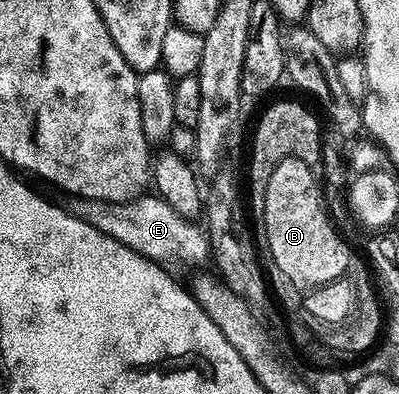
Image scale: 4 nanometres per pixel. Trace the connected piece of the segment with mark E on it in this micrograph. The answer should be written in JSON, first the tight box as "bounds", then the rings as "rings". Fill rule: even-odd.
{"bounds":[73,194,211,268],"rings":[[[157,194],[139,196],[123,204],[103,200],[82,200],[75,204],[78,205],[73,205],[74,215],[152,262],[163,266],[183,264],[186,268],[194,268],[211,259],[210,237],[199,225],[198,228],[194,225],[193,219],[181,216]]]}

